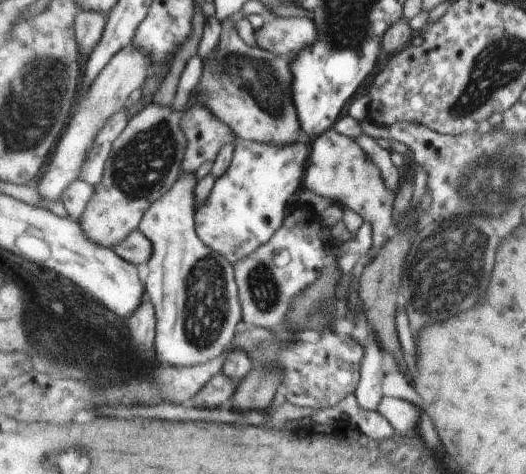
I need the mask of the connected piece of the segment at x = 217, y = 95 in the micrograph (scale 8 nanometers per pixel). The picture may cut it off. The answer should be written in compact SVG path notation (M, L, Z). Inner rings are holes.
M234 19L221 22L218 56L214 60L204 58L202 86L190 94L187 105L207 105L216 118L230 126L238 140L292 147L302 140L304 132L294 102L293 62L297 54L275 55L251 47L238 36Z

